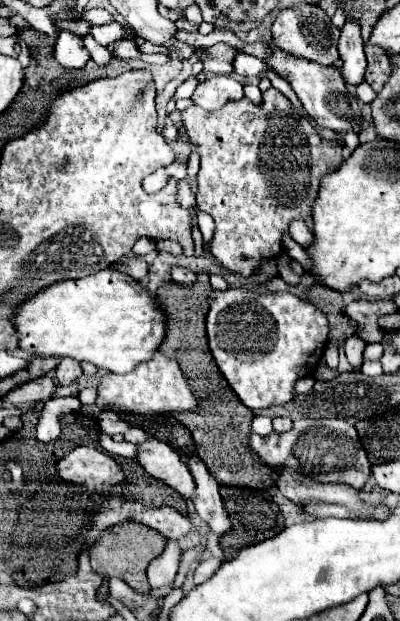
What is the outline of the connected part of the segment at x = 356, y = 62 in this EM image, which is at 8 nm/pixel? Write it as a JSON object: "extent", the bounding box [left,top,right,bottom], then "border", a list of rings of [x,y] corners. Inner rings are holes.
{"extent":[340,19,366,85],"border":[[[346,19],[342,33],[340,33],[340,61],[342,61],[342,75],[348,83],[358,85],[364,81],[366,73],[366,55],[360,35],[360,23],[354,19]]]}

